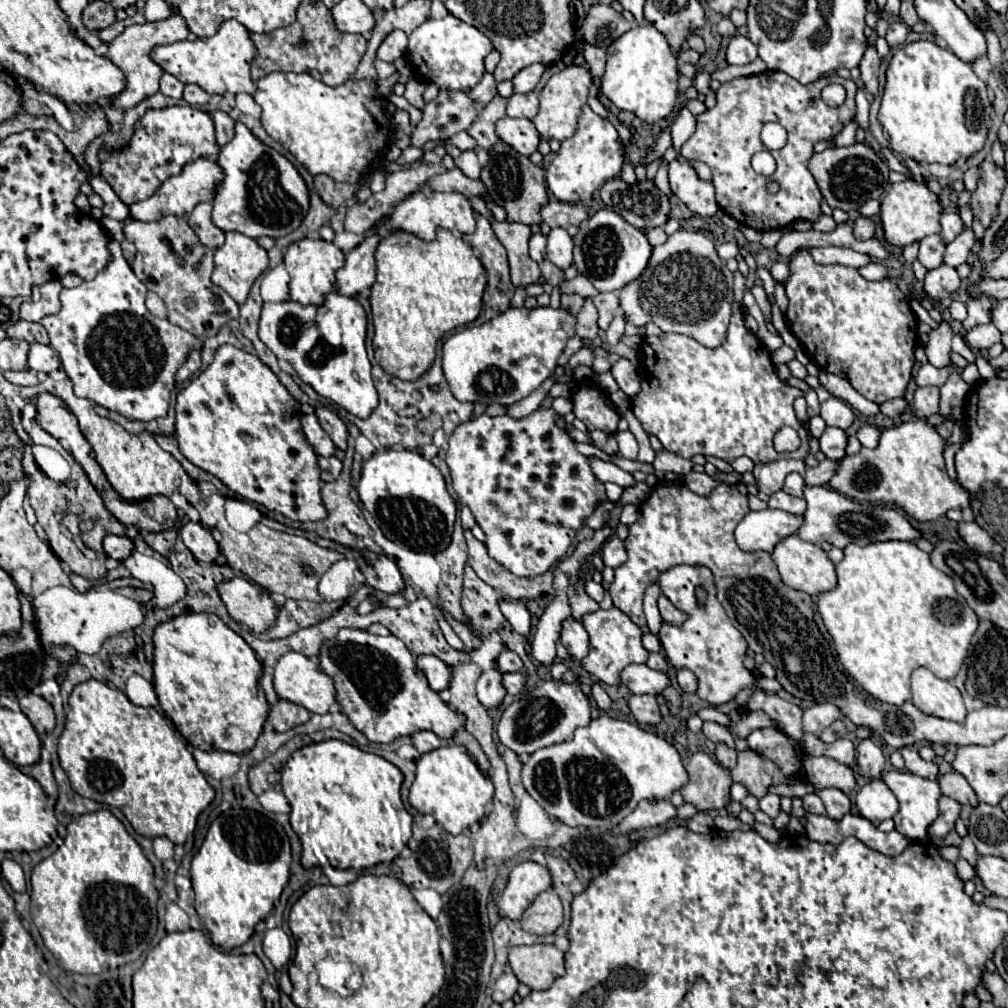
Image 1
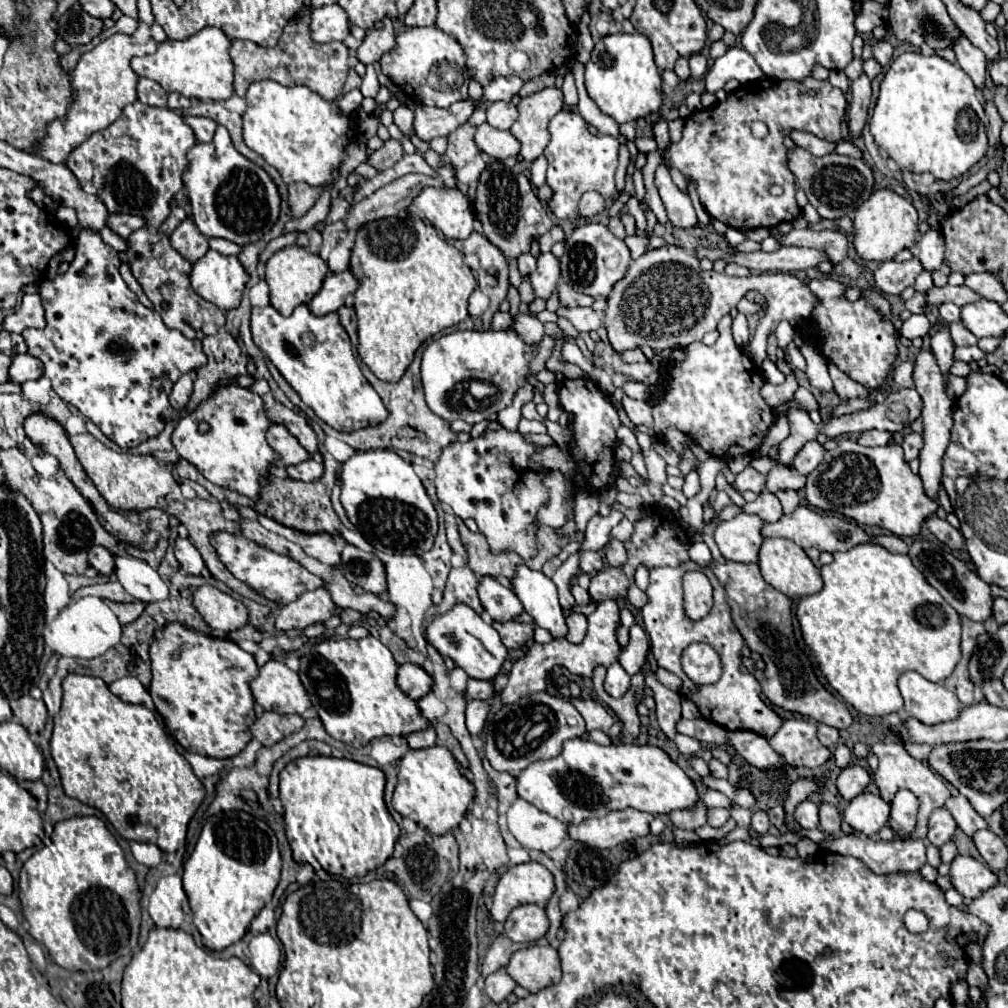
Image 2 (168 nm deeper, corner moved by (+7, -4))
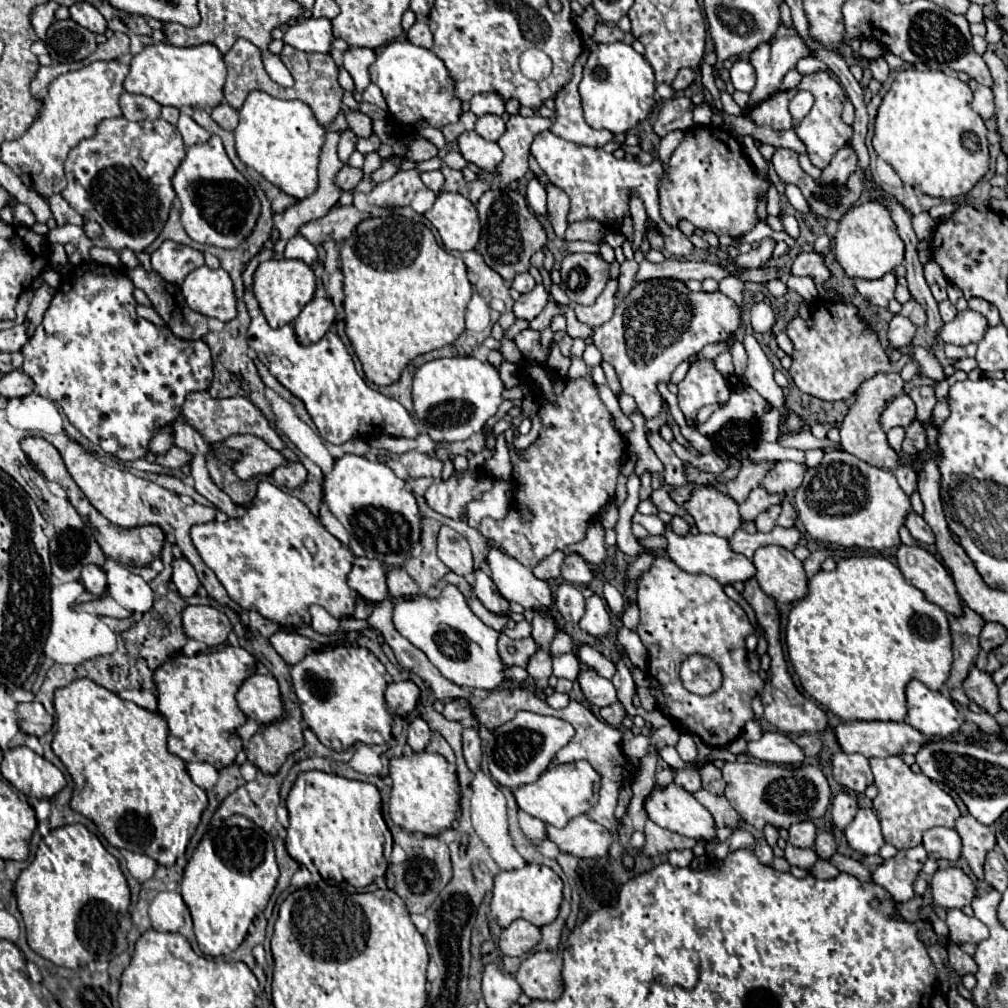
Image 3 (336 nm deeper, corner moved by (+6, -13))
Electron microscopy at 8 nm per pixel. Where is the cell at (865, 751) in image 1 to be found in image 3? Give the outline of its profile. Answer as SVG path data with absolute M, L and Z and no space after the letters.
M846 791L834 795L834 799L832 799L832 821L840 831L846 829L846 825L854 819L856 811L858 811L856 795L848 795Z

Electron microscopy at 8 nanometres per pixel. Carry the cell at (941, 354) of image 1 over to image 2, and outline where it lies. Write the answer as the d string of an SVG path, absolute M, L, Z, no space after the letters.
M921 348L921 352L915 358L915 388L923 398L923 434L925 434L925 446L919 454L921 466L919 466L919 476L923 478L925 490L931 496L937 496L937 488L941 482L941 458L945 454L947 444L951 442L951 428L953 428L953 400L945 394L945 380L943 374L937 366L937 358L931 348Z

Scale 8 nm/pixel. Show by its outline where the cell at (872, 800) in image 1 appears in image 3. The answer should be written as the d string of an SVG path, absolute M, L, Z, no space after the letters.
M858 809L854 821L844 829L844 835L848 845L862 855L876 855L884 845L880 823L872 809Z

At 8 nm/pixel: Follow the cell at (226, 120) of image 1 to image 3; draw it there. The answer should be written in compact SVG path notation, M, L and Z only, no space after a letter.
M186 113L180 115L176 127L178 127L178 131L180 131L182 139L184 139L184 145L188 145L188 147L190 147L190 145L196 145L196 143L204 143L204 139L210 139L210 133L208 133L204 127L200 127L200 125L198 125L190 115L186 115Z

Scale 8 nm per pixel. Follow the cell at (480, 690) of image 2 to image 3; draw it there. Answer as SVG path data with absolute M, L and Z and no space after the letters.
M462 701L460 703L446 703L442 715L446 719L450 719L450 721L464 721L464 719L472 717L472 713L468 711L468 707Z

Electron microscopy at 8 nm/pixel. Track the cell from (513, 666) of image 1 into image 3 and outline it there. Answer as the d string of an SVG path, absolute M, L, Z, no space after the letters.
M446 585L438 597L416 595L410 599L392 597L394 609L394 627L400 635L404 635L414 647L426 653L430 663L456 685L478 687L478 689L496 689L504 679L512 679L518 683L528 681L528 671L522 667L510 667L506 671L500 663L498 655L498 631L484 625L468 607L464 595L454 585Z

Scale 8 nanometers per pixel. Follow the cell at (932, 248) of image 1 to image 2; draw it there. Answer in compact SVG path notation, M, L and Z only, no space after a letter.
M917 256L909 262L887 260L875 272L875 284L885 294L901 294L907 286L915 284L915 278L923 272L923 266Z

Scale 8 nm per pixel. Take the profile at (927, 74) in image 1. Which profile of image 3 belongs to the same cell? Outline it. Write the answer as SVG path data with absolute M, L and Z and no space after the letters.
M904 69L896 75L890 91L882 99L876 115L876 129L872 145L888 165L898 173L902 183L912 185L930 197L940 197L944 201L966 195L988 171L988 139L986 125L970 107L972 91L968 83L958 77L948 77L942 71L916 71Z

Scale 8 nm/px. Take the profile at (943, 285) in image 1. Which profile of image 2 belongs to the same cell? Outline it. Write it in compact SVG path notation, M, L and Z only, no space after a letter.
M915 292L915 296L905 302L905 306L907 306L907 310L911 310L913 314L923 314L925 308L927 308L927 294L925 294L925 292Z

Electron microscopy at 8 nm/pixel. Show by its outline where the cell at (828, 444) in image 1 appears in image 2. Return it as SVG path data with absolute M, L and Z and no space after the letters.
M811 440L807 442L807 446L803 446L803 450L799 450L799 454L793 460L793 466L801 474L809 474L823 462L823 456L825 456L823 444L819 444L817 440Z

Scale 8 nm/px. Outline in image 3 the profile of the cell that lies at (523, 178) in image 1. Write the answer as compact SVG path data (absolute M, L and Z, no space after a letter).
M512 189L506 191L486 191L476 203L480 221L482 221L482 237L478 243L478 253L484 257L484 263L496 271L506 283L512 283L518 273L530 269L530 255L540 251L546 245L546 233L536 215L530 211L526 199Z

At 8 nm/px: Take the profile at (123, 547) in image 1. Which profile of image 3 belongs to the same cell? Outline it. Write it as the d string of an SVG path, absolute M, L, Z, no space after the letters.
M86 565L80 575L80 583L84 585L86 591L94 595L104 595L106 593L106 573L98 565Z

